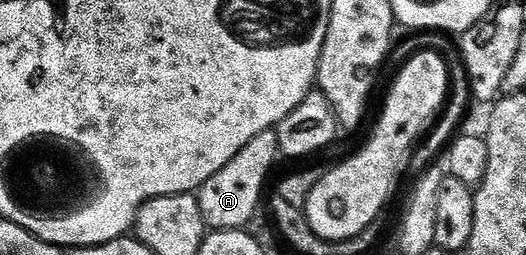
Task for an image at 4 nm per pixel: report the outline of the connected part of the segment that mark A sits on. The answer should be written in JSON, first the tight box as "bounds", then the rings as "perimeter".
{"bounds":[198,131,281,230],"perimeter":[[[275,131],[263,132],[256,136],[222,170],[218,170],[212,177],[200,185],[198,199],[200,208],[204,211],[205,221],[216,230],[244,230],[249,227],[248,223],[256,216],[260,208],[260,199],[264,196],[264,183],[276,164],[276,159],[281,159],[280,143]]]}

